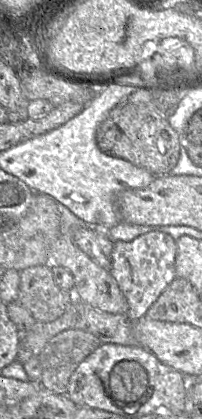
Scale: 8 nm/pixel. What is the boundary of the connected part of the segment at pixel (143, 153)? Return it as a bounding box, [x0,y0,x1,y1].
[95,90,184,176]

